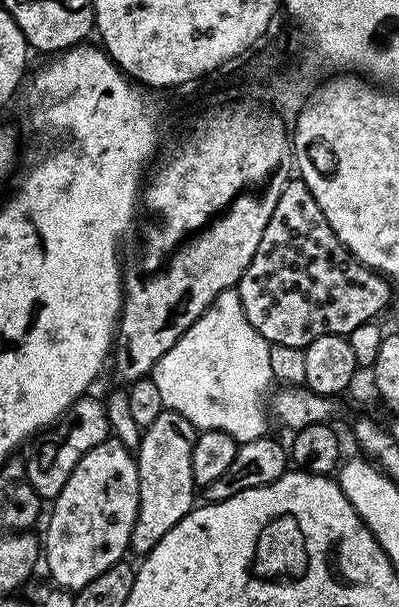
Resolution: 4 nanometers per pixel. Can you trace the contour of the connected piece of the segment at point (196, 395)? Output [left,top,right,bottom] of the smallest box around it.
[150,288,275,444]

